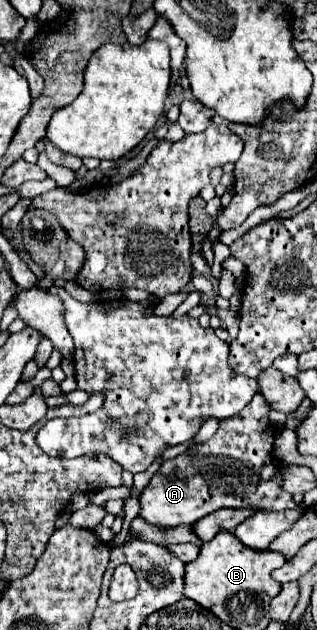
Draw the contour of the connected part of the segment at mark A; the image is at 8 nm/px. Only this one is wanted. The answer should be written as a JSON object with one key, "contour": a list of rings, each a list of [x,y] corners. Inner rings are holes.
{"contour":[[[260,393],[234,417],[220,421],[216,435],[212,435],[206,443],[192,445],[192,451],[184,451],[182,455],[164,461],[156,475],[146,485],[140,495],[140,517],[156,527],[176,527],[176,525],[194,525],[202,517],[222,509],[222,507],[254,507],[264,511],[280,511],[280,509],[296,509],[298,503],[290,493],[282,491],[282,477],[278,477],[278,463],[272,457],[274,445],[274,427],[268,421],[270,407],[264,403]]]}

